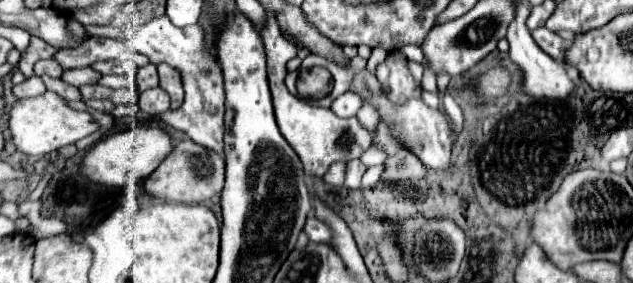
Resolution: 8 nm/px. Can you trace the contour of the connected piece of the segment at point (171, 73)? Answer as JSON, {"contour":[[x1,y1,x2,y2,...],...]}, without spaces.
{"contour":[[166,63,158,65,158,73,160,73,160,87,172,99,172,109,178,109,182,105,182,101,184,101,184,89,182,89,180,73,176,69,172,69,170,65,166,65]]}

